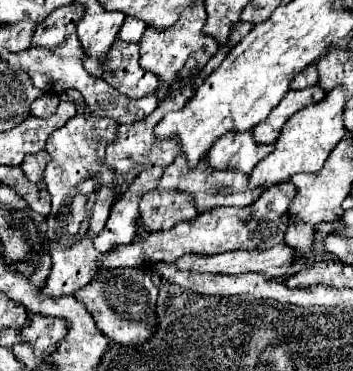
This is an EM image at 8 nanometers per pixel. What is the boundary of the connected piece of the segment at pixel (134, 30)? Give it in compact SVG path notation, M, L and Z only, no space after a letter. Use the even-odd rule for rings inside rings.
M126 16L118 38L124 40L124 42L138 42L142 32L144 32L144 28L146 28L146 24L142 24L142 20L134 20L132 16Z

